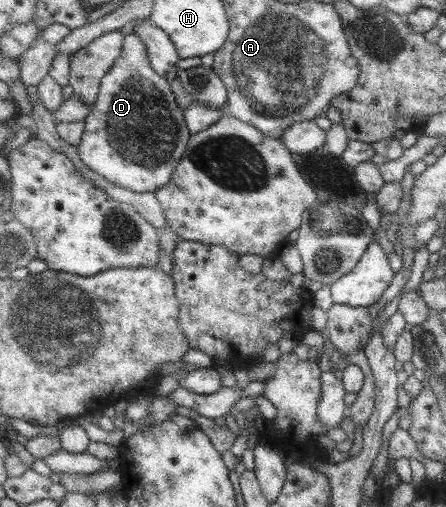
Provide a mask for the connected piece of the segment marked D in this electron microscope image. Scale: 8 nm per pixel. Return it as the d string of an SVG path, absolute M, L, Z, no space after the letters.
M136 33L124 36L123 51L100 80L99 95L95 104L89 107L89 115L84 119L84 131L77 145L79 159L91 173L101 175L107 183L133 193L154 193L169 184L176 166L187 151L191 135L168 82L152 69L147 48Z

